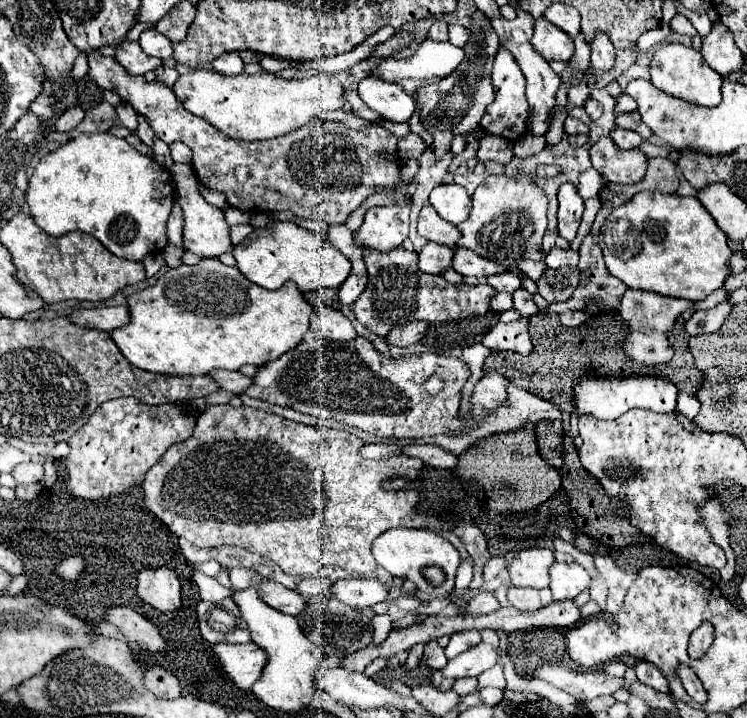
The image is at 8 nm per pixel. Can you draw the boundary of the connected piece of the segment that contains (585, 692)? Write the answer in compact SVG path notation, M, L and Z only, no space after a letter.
M558 665L538 667L534 673L528 675L528 679L530 677L538 677L552 683L554 687L572 695L576 701L590 701L602 695L612 695L618 687L624 685L624 679L610 677L602 671L570 671Z

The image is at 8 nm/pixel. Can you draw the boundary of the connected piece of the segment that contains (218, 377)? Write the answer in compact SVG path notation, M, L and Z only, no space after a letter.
M218 369L208 371L206 375L212 377L218 385L222 385L224 391L230 391L230 393L236 393L236 395L240 395L240 391L244 391L244 389L252 383L250 377L244 377L244 375L238 373L238 371L220 371L220 369Z

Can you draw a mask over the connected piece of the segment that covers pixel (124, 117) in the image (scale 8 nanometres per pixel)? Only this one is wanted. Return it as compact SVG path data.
M120 101L118 105L116 105L116 113L118 113L118 119L120 119L120 123L130 131L130 133L134 133L138 127L138 113L128 105L128 103L124 103L124 101Z

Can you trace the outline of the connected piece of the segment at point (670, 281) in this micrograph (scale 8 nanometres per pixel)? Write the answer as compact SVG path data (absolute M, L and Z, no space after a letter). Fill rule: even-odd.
M660 191L638 193L626 205L614 209L600 229L600 247L608 271L618 277L628 289L654 291L668 297L682 297L690 301L702 301L712 291L720 289L730 277L728 237L716 227L716 221L708 215L696 197L666 195Z

